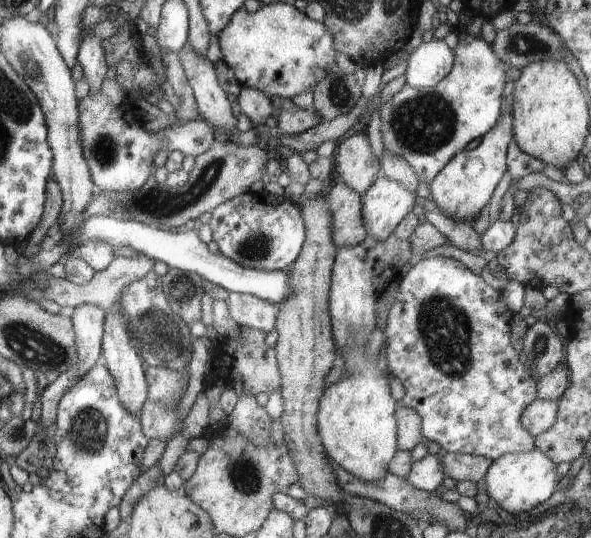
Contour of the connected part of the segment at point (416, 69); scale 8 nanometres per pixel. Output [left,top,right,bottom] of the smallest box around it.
[406,39,455,89]

